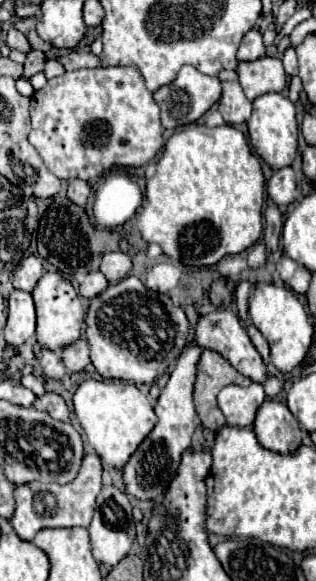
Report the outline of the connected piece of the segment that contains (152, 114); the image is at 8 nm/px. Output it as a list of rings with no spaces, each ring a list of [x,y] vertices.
[[[135,66],[115,68],[81,68],[51,78],[45,88],[31,98],[31,144],[43,158],[45,166],[61,180],[93,180],[111,168],[139,168],[155,158],[163,146],[163,126],[159,122],[159,106],[147,90],[141,72]]]

